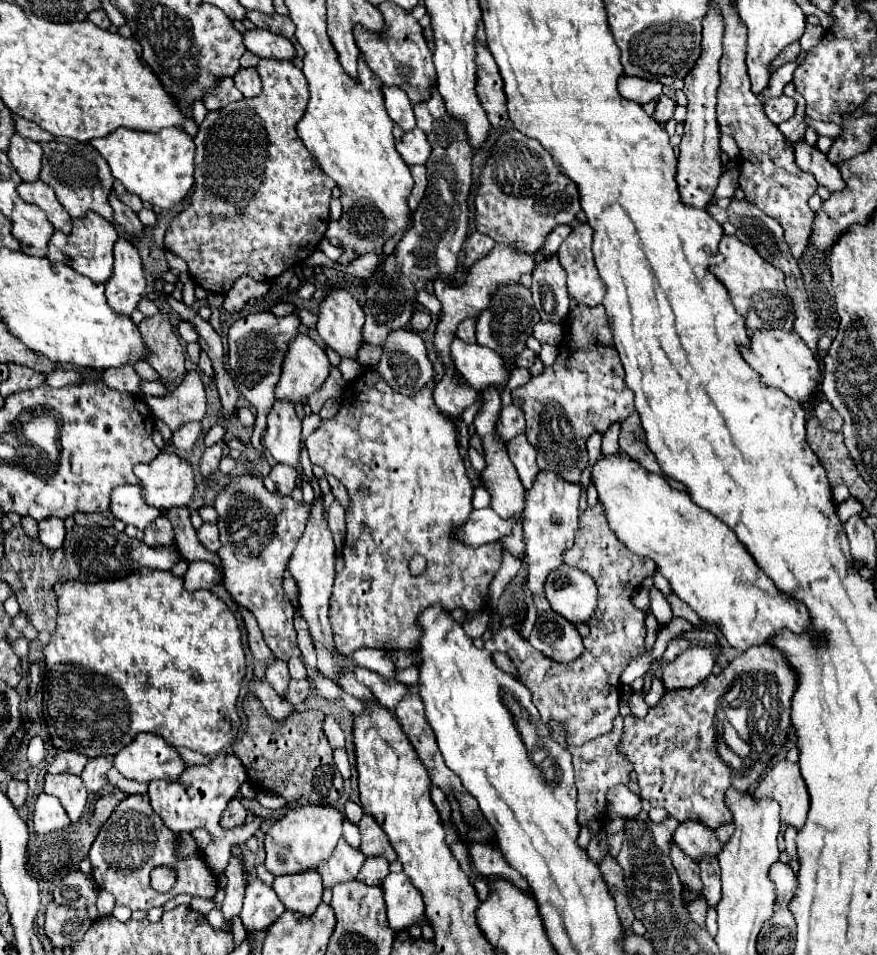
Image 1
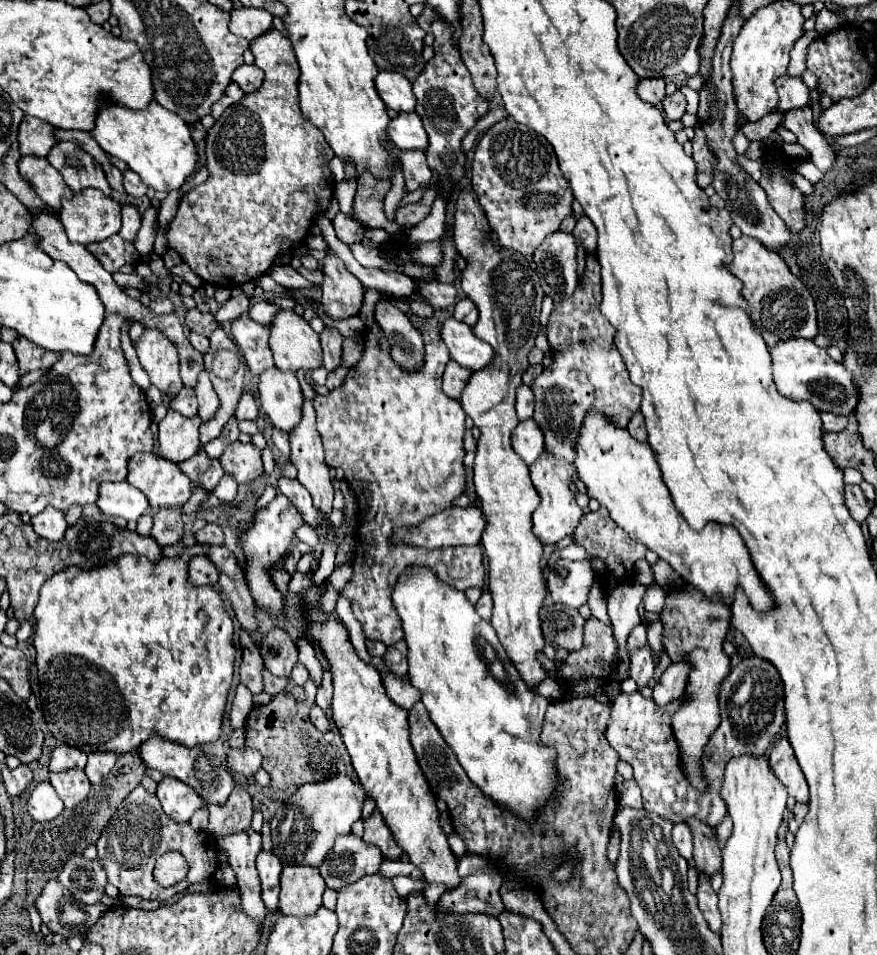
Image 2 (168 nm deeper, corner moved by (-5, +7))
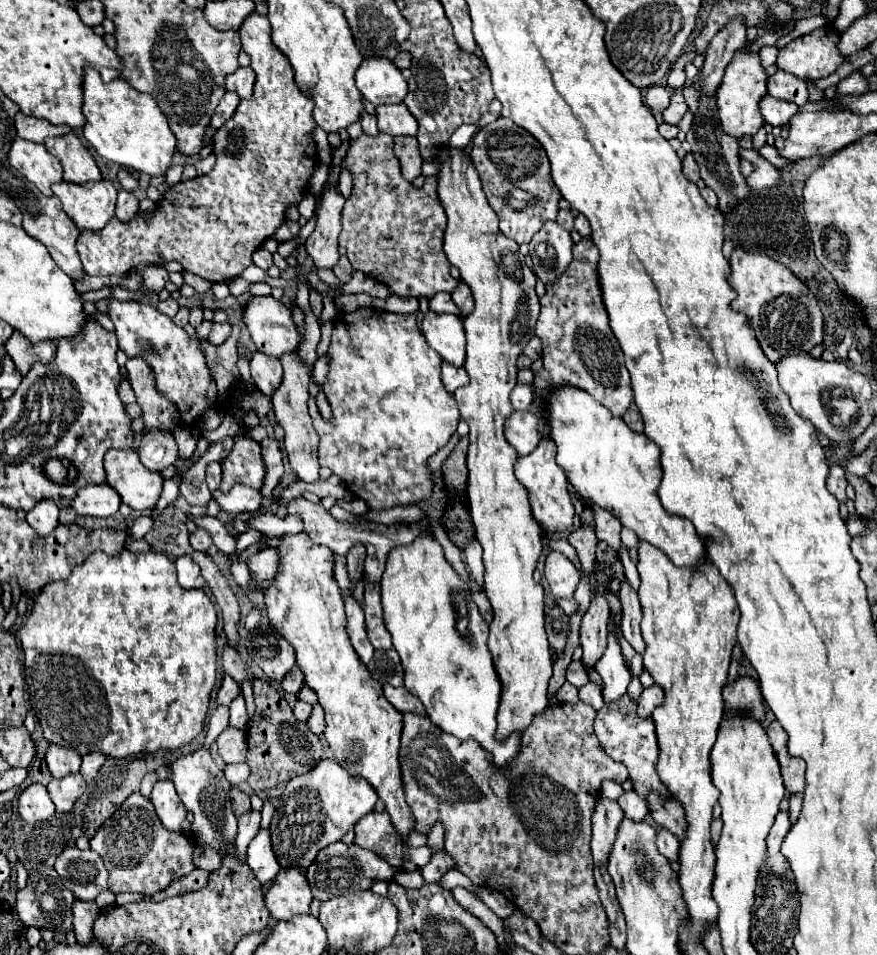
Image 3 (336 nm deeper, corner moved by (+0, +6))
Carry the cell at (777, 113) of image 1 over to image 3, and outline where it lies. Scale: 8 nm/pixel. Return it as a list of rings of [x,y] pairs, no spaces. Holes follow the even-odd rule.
[[[777,70],[773,76],[767,78],[767,90],[771,96],[795,102],[797,106],[805,106],[809,100],[807,82],[785,70]]]

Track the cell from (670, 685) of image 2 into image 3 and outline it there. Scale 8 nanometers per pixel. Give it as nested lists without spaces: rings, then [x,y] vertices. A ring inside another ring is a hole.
[[[655,684],[645,688],[637,700],[637,716],[639,718],[649,718],[653,710],[663,702],[663,690],[659,690]]]

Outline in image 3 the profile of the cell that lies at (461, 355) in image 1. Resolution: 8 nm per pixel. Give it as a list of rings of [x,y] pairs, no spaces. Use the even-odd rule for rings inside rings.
[[[427,312],[423,318],[423,336],[427,344],[441,354],[443,360],[453,366],[463,366],[465,362],[465,332],[463,322],[455,314]]]

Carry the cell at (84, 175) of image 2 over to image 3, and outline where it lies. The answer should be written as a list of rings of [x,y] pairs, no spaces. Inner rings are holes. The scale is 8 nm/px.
[[[75,132],[45,138],[45,146],[51,154],[61,160],[63,166],[63,180],[83,184],[83,182],[97,182],[101,178],[101,170],[97,168],[95,158],[83,146],[81,138]]]

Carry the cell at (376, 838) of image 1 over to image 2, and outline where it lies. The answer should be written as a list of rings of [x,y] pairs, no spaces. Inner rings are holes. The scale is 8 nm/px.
[[[374,811],[368,819],[364,819],[364,837],[362,839],[370,845],[376,845],[382,851],[382,855],[388,859],[400,859],[402,855],[402,849],[396,845],[388,825],[384,823],[378,811]]]

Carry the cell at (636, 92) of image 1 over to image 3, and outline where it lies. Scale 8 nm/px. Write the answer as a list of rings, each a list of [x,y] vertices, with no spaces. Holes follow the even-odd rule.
[[[651,86],[651,90],[645,90],[645,104],[655,114],[661,114],[669,106],[669,90],[663,86]]]

